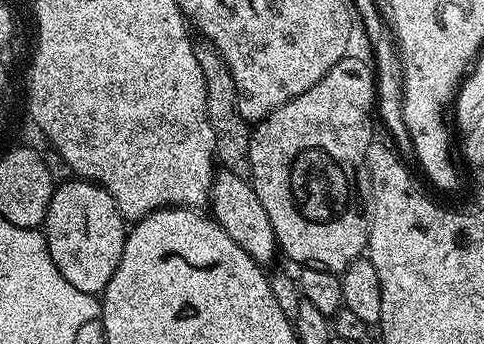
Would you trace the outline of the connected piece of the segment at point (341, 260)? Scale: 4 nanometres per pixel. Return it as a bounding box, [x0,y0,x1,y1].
[249,57,376,273]

